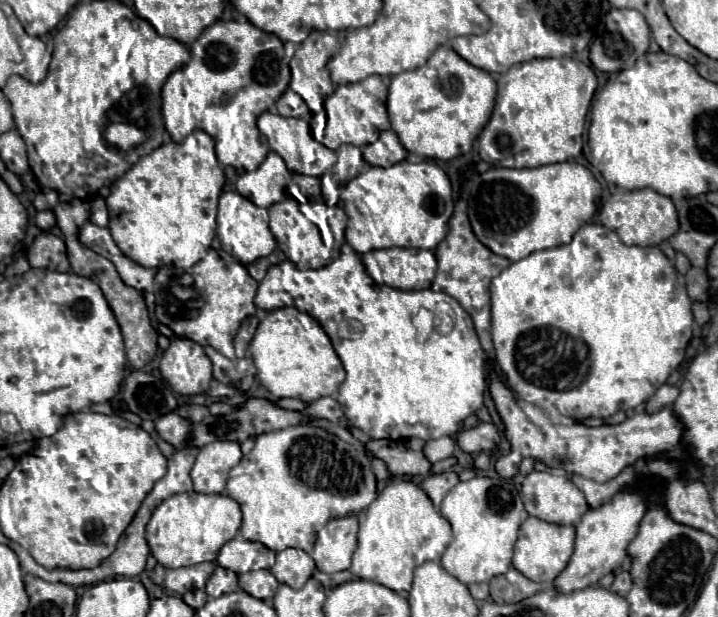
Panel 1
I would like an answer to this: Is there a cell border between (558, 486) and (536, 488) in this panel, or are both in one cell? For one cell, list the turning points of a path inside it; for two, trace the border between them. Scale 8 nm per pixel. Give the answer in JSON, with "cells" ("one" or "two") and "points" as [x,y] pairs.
{"cells":"one","points":[[547,488]]}

